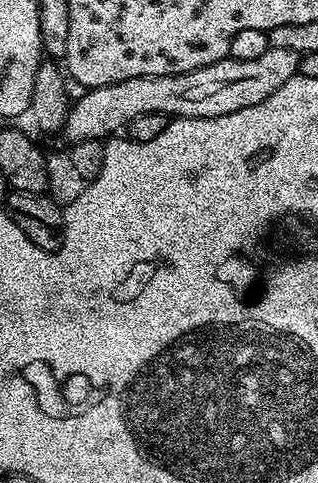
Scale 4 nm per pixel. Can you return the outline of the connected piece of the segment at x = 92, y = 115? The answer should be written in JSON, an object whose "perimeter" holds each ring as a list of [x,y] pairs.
{"perimeter":[[[271,46],[260,53],[256,61],[227,57],[188,73],[141,75],[112,85],[91,87],[86,90],[84,97],[71,102],[64,136],[66,135],[67,144],[70,145],[89,139],[106,141],[117,136],[121,127],[122,130],[129,128],[133,119],[144,113],[160,113],[175,119],[224,117],[224,113],[248,109],[248,105],[260,105],[264,97],[272,97],[272,93],[276,93],[276,89],[280,89],[284,81],[299,74],[299,60],[299,52]]]}

